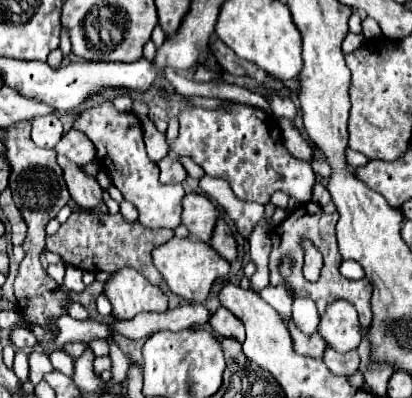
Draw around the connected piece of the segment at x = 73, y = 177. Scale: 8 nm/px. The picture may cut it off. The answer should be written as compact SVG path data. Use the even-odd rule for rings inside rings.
M58 157L58 165L64 171L64 181L66 187L70 191L72 201L84 209L84 211L92 211L102 203L102 187L98 185L98 181L90 175L86 175L76 163L72 163L66 157Z

